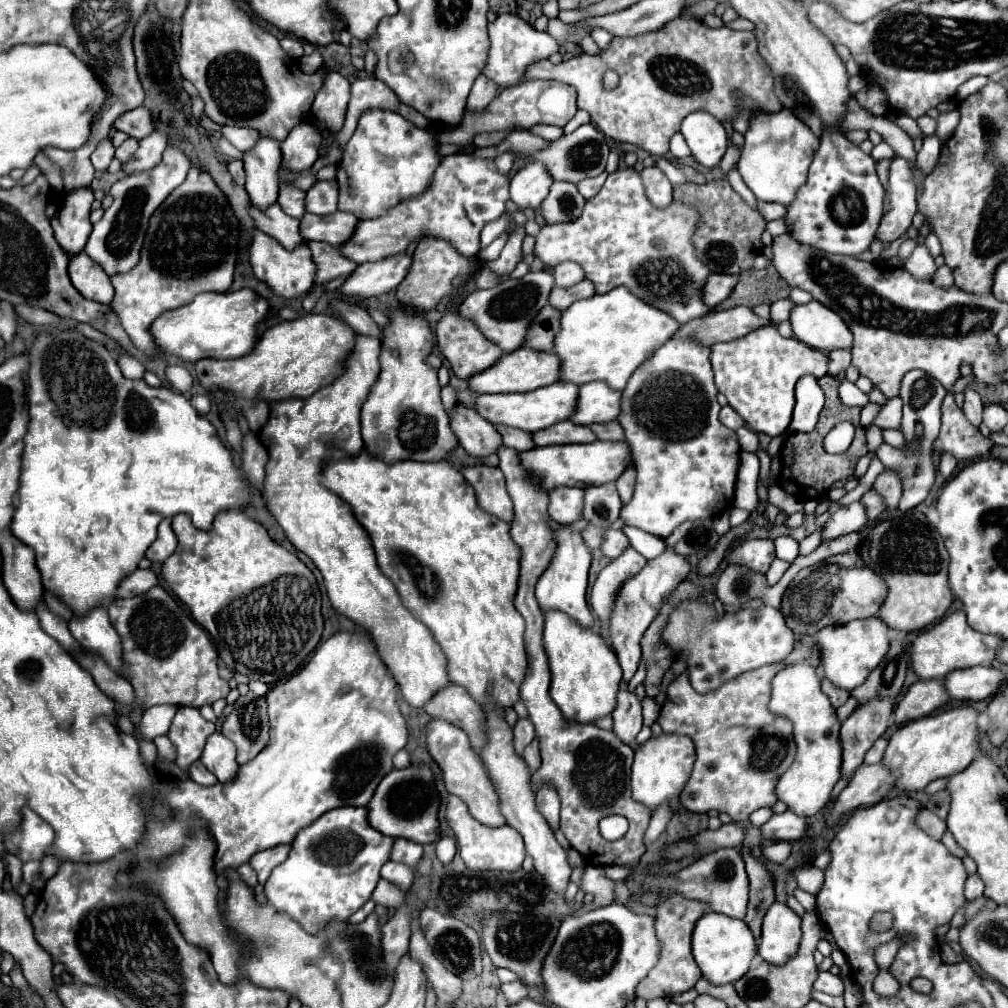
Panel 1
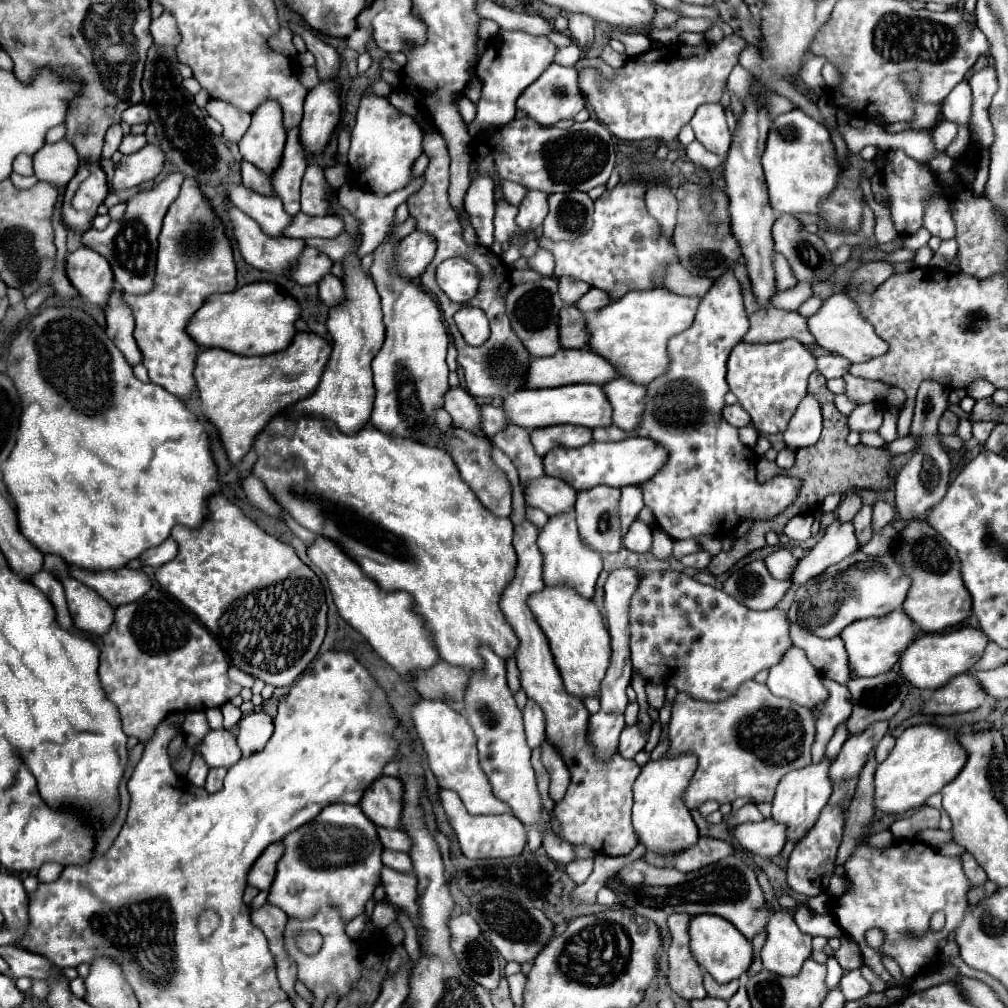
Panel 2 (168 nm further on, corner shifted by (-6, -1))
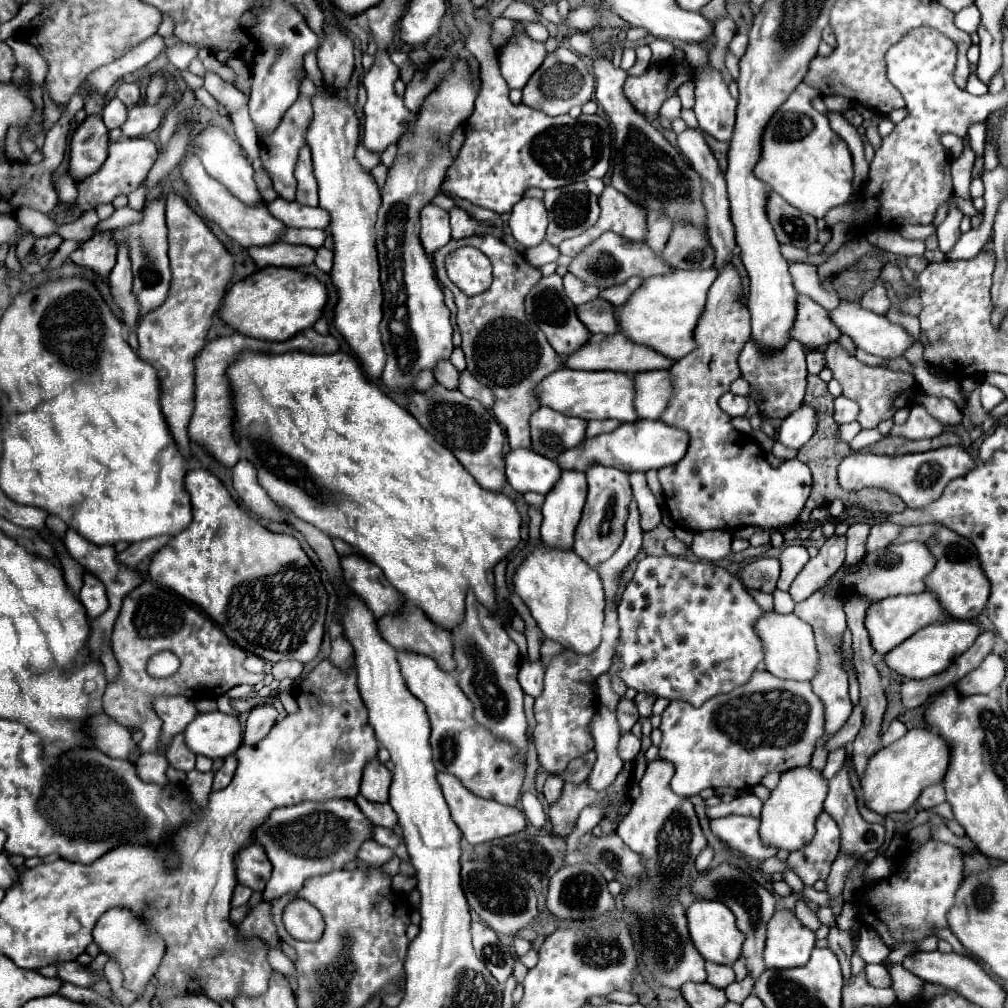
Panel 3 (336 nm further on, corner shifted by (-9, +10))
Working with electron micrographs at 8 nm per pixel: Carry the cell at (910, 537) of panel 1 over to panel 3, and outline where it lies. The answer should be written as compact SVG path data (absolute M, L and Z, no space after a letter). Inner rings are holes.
M941 528L937 532L937 536L927 542L927 548L937 556L937 566L927 576L927 590L935 592L939 596L941 604L953 618L957 618L957 620L977 618L987 606L991 584L989 584L987 576L983 576L983 568L979 564L975 546L967 538L951 532L949 528Z

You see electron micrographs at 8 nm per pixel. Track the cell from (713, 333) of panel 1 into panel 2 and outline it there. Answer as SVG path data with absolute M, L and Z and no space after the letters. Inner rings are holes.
M768 307L752 313L748 321L750 321L750 329L742 339L744 343L770 343L788 337L804 345L814 343L814 337L806 327L806 319L796 311L782 311L776 307Z

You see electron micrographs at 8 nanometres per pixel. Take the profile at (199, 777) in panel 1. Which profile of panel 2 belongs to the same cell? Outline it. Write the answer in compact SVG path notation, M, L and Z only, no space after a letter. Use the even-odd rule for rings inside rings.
M220 767L220 769L210 769L204 789L206 789L208 793L216 793L216 791L220 791L220 789L222 789L224 775L226 775L226 769L222 769L222 767Z

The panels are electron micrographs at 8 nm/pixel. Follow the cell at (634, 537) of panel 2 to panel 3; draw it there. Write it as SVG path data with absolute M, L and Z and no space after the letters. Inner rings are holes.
M629 472L629 480L631 480L633 496L639 504L641 526L643 526L643 530L653 530L661 522L661 510L659 510L659 504L655 500L653 492L647 486L645 474L643 472Z

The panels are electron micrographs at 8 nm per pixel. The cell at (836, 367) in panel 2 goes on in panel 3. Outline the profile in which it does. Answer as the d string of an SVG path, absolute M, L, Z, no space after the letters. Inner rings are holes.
M809 352L807 354L807 372L809 374L819 374L825 366L825 360L823 360L823 352Z

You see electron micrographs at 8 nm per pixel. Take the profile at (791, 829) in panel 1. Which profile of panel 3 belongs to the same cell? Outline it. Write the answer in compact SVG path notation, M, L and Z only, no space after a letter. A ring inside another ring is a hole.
M737 814L715 818L711 820L711 832L719 842L727 844L731 850L739 850L749 858L767 860L777 854L775 848L763 846L759 836L759 818Z

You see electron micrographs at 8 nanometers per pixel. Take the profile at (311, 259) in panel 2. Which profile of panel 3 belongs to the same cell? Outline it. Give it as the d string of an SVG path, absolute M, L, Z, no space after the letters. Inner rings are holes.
M275 242L271 246L249 248L247 252L257 264L257 268L267 268L267 266L301 268L301 266L309 266L315 260L313 248L293 246L293 244L283 244L283 242Z

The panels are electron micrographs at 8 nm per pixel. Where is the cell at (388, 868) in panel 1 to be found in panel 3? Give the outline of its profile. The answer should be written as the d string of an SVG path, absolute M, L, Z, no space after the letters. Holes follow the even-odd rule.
M373 826L373 840L377 840L379 844L383 844L383 846L389 846L391 850L395 850L397 848L397 844L399 844L399 838L395 836L395 832L393 830L389 830L389 828L379 828L379 826Z

